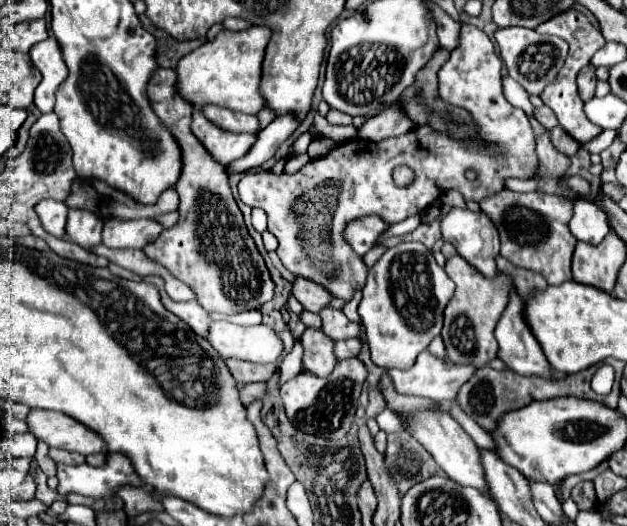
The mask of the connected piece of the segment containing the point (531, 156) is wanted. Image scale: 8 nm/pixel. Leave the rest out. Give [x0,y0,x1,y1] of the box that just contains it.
[239,24,537,302]

